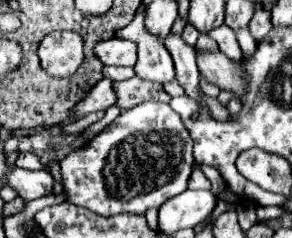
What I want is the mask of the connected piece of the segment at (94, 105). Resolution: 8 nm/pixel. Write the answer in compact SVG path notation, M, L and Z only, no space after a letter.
M102 79L92 87L92 91L78 103L76 117L84 117L92 111L106 111L116 103L116 93L112 93L112 79Z

